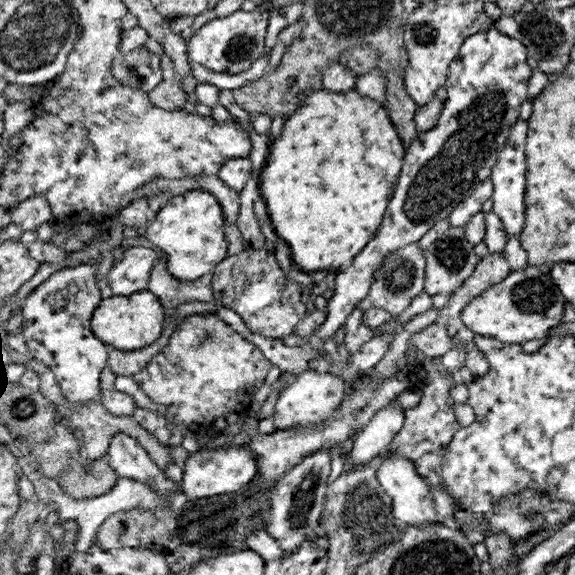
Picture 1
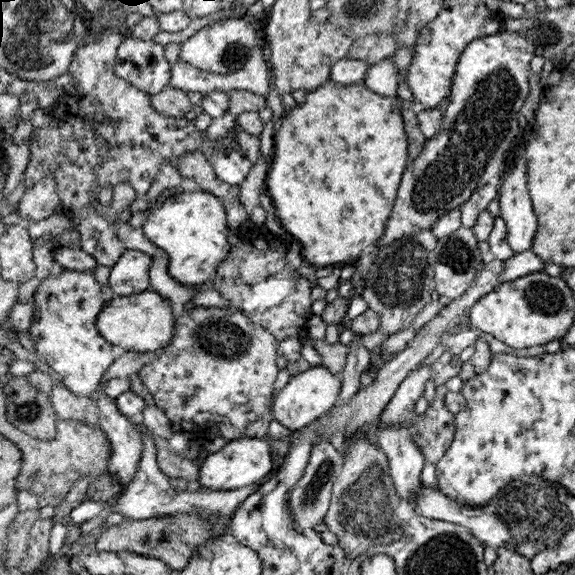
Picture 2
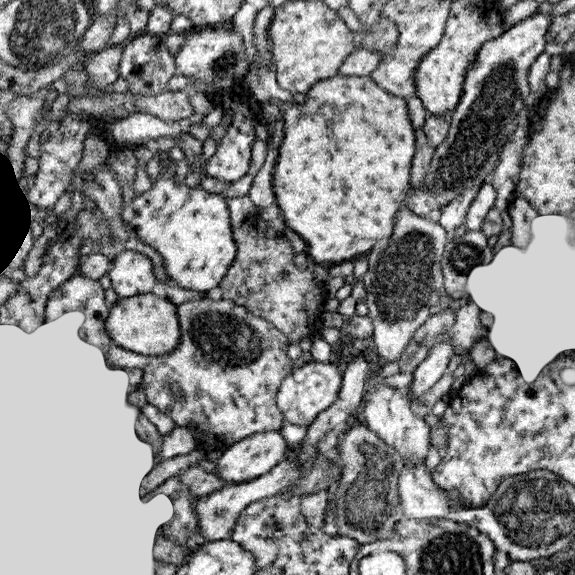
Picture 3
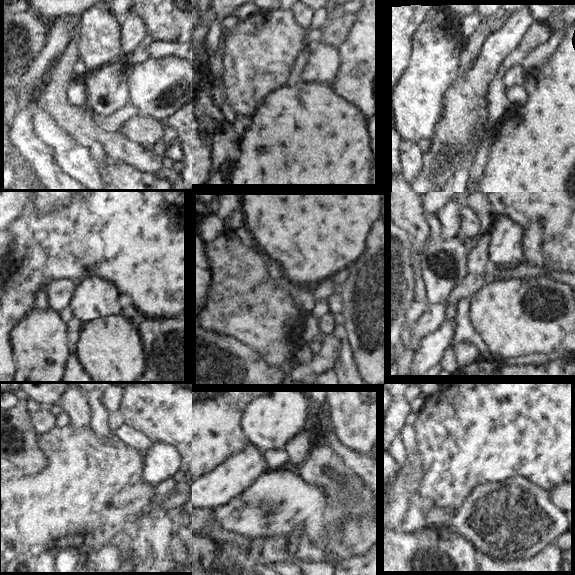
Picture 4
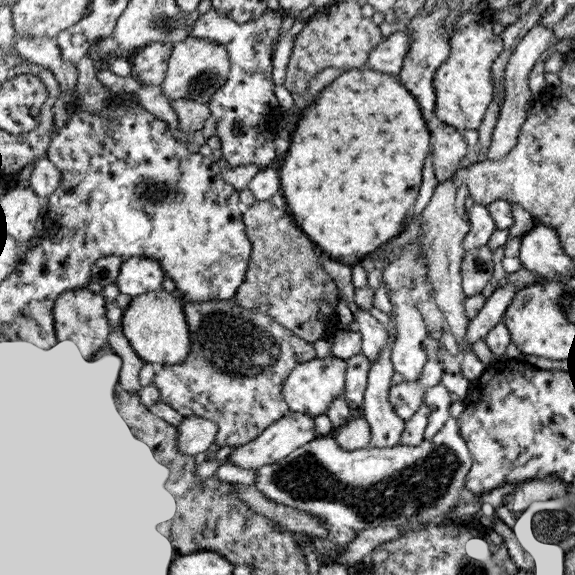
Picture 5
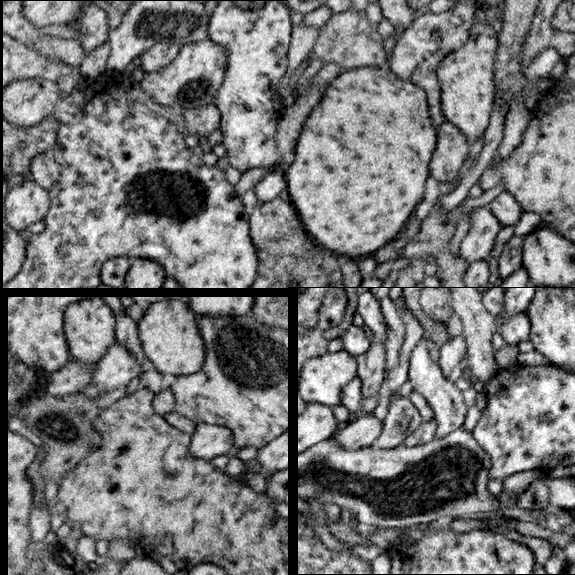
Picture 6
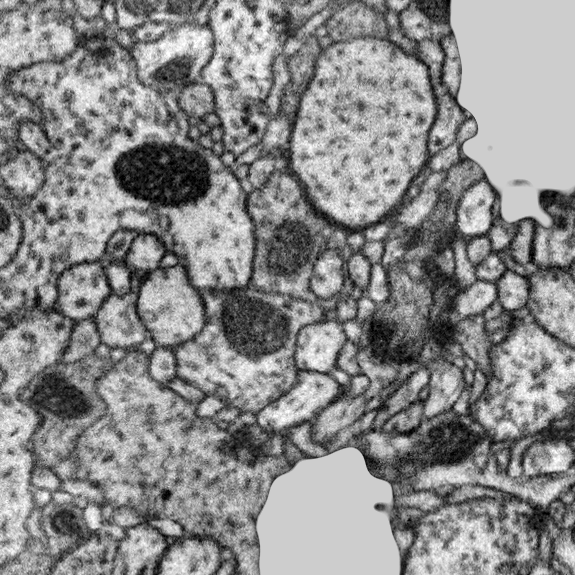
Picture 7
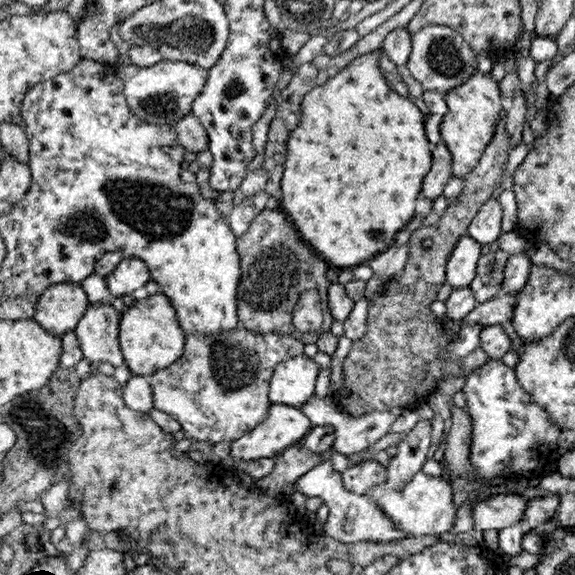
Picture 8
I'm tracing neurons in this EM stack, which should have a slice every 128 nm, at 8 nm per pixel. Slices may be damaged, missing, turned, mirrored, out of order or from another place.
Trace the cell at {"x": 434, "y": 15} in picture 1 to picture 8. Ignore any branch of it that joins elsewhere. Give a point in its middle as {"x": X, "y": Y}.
{"x": 475, "y": 109}

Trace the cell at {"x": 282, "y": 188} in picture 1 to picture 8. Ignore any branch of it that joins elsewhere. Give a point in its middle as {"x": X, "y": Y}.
{"x": 356, "y": 165}

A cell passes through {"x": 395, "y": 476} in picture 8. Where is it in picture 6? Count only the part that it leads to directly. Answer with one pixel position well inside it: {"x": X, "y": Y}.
{"x": 447, "y": 401}

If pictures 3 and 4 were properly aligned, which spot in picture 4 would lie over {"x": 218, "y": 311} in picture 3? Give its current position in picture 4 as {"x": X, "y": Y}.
{"x": 177, "y": 332}

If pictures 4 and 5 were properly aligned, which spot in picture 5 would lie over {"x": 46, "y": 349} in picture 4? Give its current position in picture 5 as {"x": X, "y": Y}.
{"x": 86, "y": 323}

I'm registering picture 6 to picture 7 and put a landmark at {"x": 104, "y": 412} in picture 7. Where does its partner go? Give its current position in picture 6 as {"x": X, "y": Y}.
{"x": 109, "y": 444}

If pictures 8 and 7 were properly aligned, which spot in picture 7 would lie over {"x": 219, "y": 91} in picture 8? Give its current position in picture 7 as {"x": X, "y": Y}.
{"x": 227, "y": 57}

